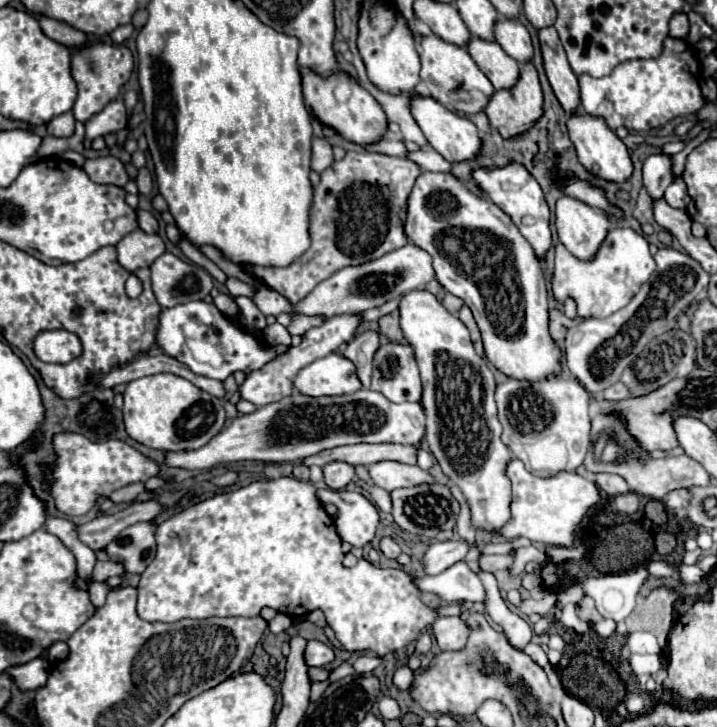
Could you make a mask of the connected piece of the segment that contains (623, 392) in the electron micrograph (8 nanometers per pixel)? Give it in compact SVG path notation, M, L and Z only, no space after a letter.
M617 382L617 384L609 386L607 390L603 390L603 398L605 400L611 400L611 402L625 400L625 398L629 398L629 390L627 390L627 386L623 382Z

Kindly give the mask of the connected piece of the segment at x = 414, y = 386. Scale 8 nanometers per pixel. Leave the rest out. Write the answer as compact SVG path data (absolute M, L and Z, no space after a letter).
M385 342L373 358L373 390L391 402L419 402L421 380L409 344Z

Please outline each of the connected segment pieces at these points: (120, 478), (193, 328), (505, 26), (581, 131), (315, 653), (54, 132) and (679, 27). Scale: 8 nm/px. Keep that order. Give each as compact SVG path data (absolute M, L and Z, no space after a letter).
M63 432L53 436L53 446L59 454L59 460L55 472L49 476L53 478L49 492L55 496L57 508L67 516L87 514L97 496L109 496L113 490L131 482L147 482L151 476L157 476L157 464L121 440L91 442L81 434Z
M203 300L185 302L173 308L163 308L159 314L155 344L161 346L161 350L167 356L189 366L193 374L215 378L221 382L239 370L245 374L251 374L253 370L261 370L267 362L271 362L273 358L289 350L289 346L283 344L271 346L263 338L251 334L249 330L243 332L233 320L223 316L215 304Z
M499 18L495 24L495 40L505 50L505 54L521 62L521 66L531 62L533 44L527 28L521 22Z
M575 114L569 118L567 128L569 128L571 142L575 144L575 150L577 150L577 158L585 166L587 172L591 172L607 182L615 182L615 184L623 184L625 180L629 180L629 176L633 172L629 152L625 148L625 144L617 138L617 134L613 130L609 130L601 118L595 118L589 114Z
M309 640L305 648L305 662L307 666L325 666L333 662L333 648L319 642L319 640Z
M65 112L61 116L55 116L49 124L47 124L47 134L49 136L59 136L59 138L67 138L75 132L75 118L71 112Z
M673 14L673 18L669 20L669 36L673 38L685 38L689 32L689 22L687 22L687 14Z

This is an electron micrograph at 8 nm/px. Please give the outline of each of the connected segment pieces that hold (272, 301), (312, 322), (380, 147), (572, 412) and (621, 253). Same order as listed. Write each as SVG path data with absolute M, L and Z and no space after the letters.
M261 286L261 288L257 290L257 294L253 296L253 302L257 304L257 308L259 308L265 316L269 316L269 314L279 316L281 312L291 312L291 310L293 310L291 304L289 304L281 294L277 294L275 290L271 290L271 288L267 288L267 286Z
M291 312L289 316L291 316L291 324L287 326L289 334L305 334L309 328L315 328L327 320L327 318L305 316L305 314L297 314L297 312Z
M381 138L377 144L371 144L371 146L365 146L369 152L383 152L383 154L389 154L389 156L407 156L409 150L405 148L403 142L395 142L395 140L389 140L389 138Z
M551 376L541 382L513 380L499 384L495 390L499 406L499 422L503 426L503 442L511 448L529 472L549 478L557 472L575 472L589 448L589 392L573 378Z
M611 226L599 252L589 262L571 256L563 244L555 248L553 294L559 302L565 302L565 298L571 296L577 302L577 314L581 318L607 318L631 302L653 270L655 260L649 252L647 240L631 228Z

